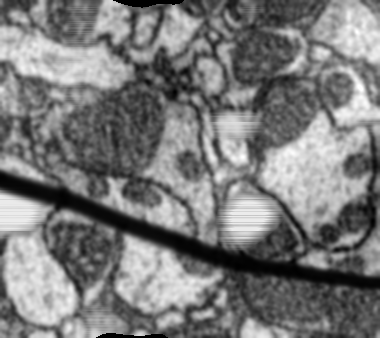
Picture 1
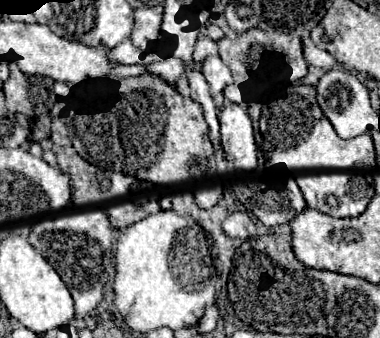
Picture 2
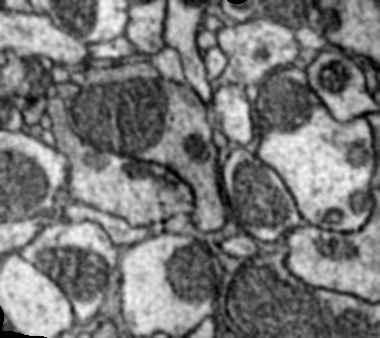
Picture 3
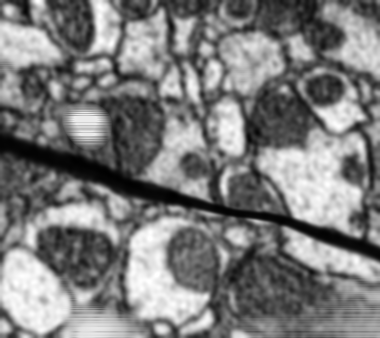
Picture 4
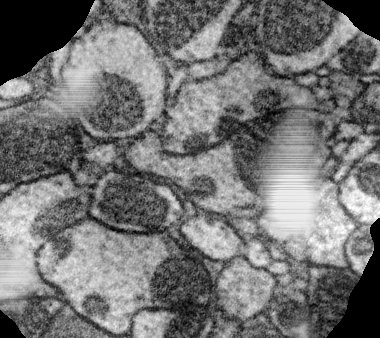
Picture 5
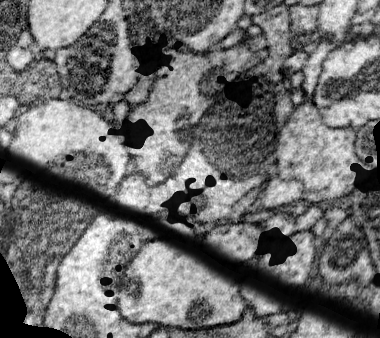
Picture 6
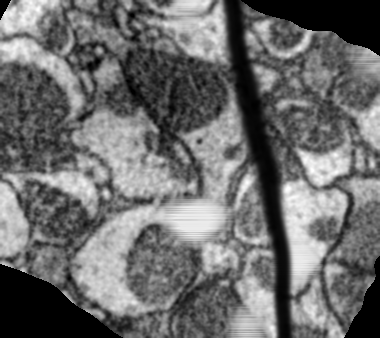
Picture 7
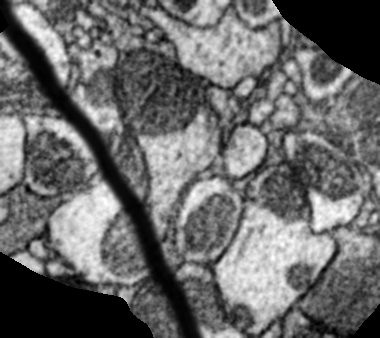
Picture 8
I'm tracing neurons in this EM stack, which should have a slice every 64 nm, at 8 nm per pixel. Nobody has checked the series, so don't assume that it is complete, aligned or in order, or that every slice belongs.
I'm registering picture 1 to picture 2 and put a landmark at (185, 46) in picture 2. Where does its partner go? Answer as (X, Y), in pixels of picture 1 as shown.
(181, 49)

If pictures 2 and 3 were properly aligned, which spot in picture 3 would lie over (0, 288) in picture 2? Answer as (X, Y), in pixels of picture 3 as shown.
(1, 300)

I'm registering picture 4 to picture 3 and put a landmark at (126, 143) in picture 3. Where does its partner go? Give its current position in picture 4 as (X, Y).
(122, 165)

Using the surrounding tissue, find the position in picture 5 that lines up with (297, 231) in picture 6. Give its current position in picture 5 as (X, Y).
(266, 268)

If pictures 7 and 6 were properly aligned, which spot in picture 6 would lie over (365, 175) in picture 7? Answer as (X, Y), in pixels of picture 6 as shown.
(266, 325)

